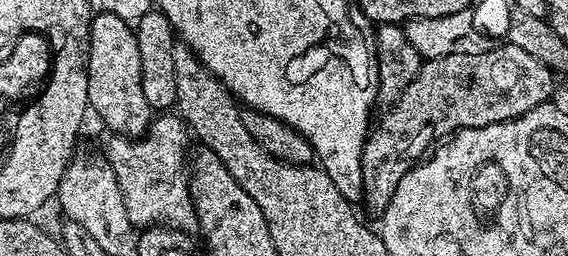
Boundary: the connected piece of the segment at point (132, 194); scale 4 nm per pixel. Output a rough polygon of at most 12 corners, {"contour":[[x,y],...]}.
{"contour":[[157,114],[138,139],[113,134],[102,155],[132,226],[195,220],[190,132]]}

